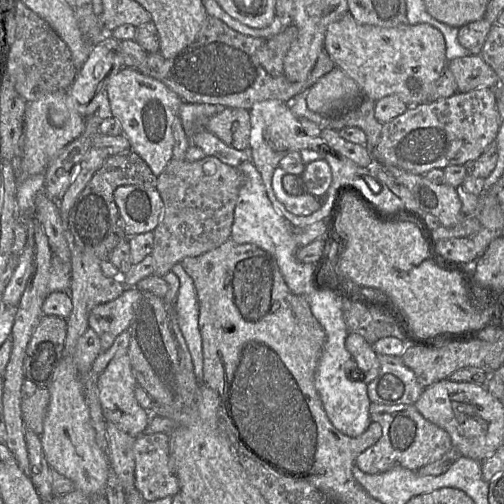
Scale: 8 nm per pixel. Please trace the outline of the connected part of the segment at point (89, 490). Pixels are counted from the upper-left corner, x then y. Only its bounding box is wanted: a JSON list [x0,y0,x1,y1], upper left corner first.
[40,327,111,498]

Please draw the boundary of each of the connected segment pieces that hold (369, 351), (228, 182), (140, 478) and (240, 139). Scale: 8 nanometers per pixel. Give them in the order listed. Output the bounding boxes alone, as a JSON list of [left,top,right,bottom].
[[345,333,380,385],[153,156,243,278],[133,433,180,501],[205,108,251,150]]

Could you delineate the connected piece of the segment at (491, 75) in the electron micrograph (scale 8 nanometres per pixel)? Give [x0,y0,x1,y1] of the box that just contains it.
[448,55,500,93]

